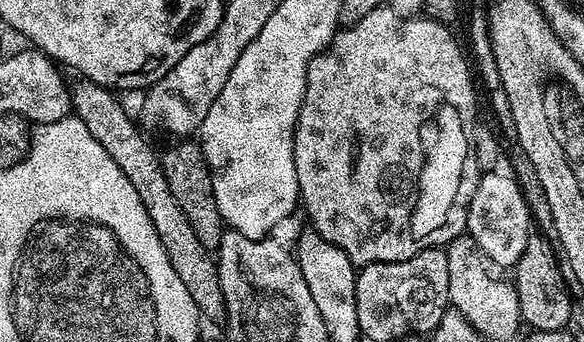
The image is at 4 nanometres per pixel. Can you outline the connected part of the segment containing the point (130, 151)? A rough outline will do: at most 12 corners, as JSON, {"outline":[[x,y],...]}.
{"outline":[[103,85],[71,92],[75,116],[127,176],[191,304],[223,322],[213,259],[163,162]]}

